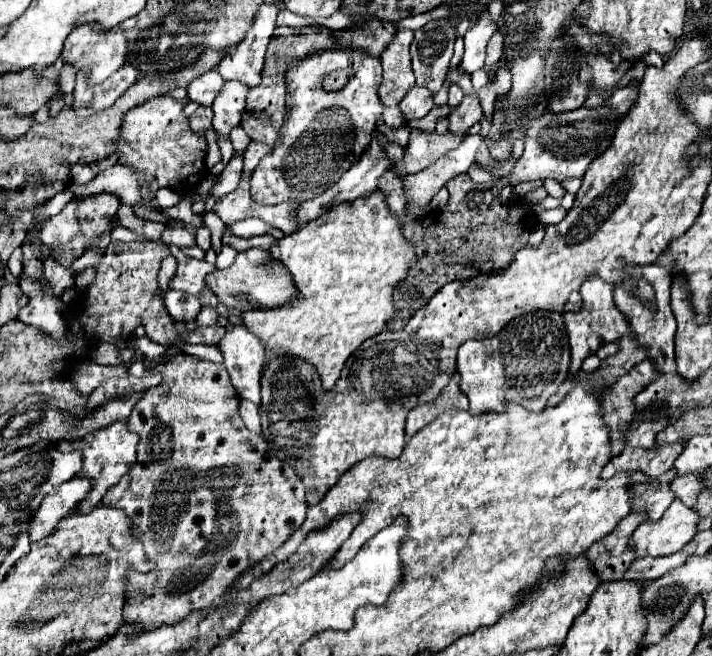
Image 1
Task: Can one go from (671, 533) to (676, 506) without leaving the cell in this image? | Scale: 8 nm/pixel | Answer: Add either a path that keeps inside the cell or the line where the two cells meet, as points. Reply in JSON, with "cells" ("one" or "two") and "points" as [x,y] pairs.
{"cells":"one","points":[[674,520]]}

